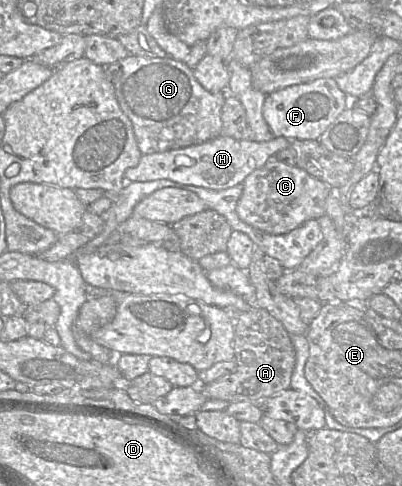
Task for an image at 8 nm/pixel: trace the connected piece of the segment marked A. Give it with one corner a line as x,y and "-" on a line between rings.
253,305
247,311
235,315
234,351
236,369
209,384
201,384
201,391
207,399
224,401
248,401
260,404
278,392
290,387
295,367
296,353
291,335
267,310

